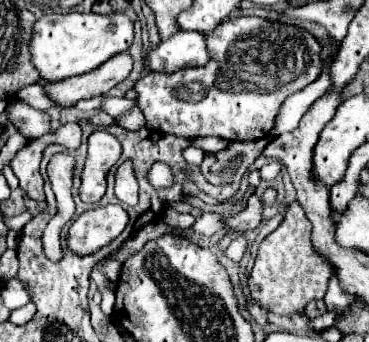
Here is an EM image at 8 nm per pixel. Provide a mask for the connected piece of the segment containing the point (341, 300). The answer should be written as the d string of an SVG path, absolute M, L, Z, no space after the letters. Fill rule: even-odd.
M333 274L331 282L329 282L329 290L327 290L327 294L325 294L323 300L325 300L327 308L339 308L341 312L347 312L347 310L349 310L349 302L353 300L353 296L345 294L345 292L339 288L337 278L335 278L335 274Z

